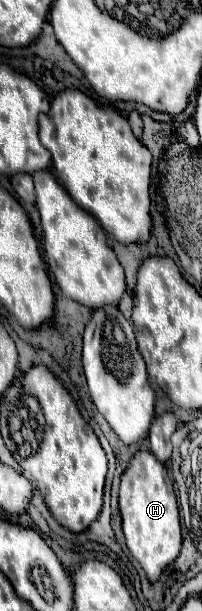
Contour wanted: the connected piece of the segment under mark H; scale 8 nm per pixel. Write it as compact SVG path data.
M148 450L136 452L130 466L122 474L120 482L120 514L122 514L122 534L130 554L140 562L146 578L156 582L164 568L172 564L180 554L182 528L178 516L178 502L174 494L172 480L162 462L154 458Z

